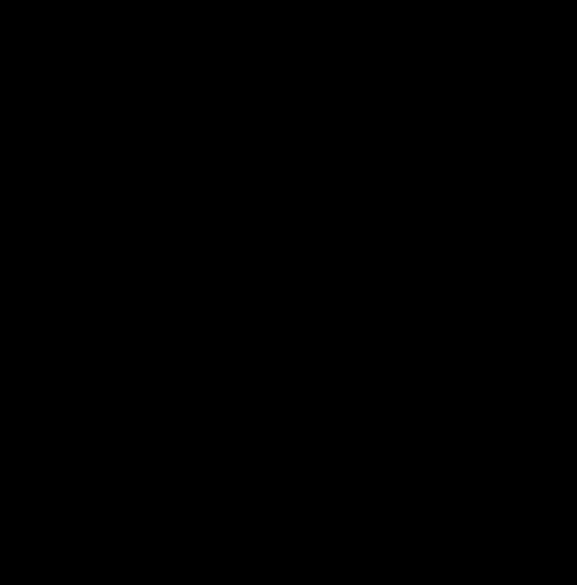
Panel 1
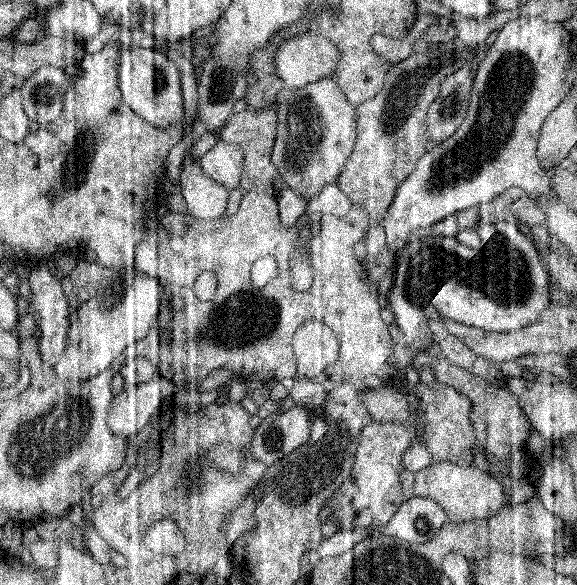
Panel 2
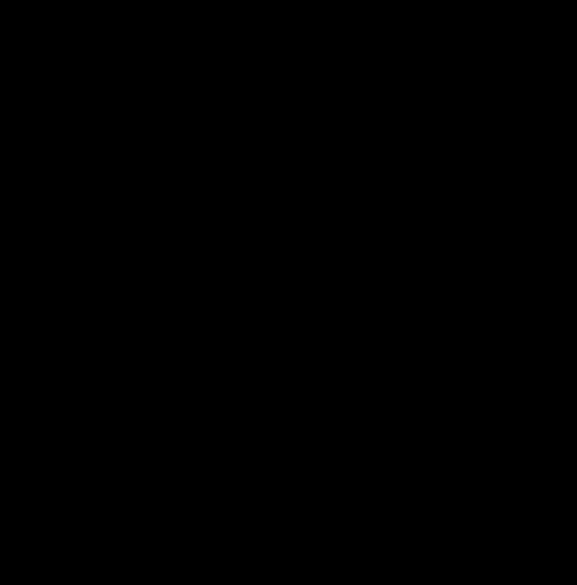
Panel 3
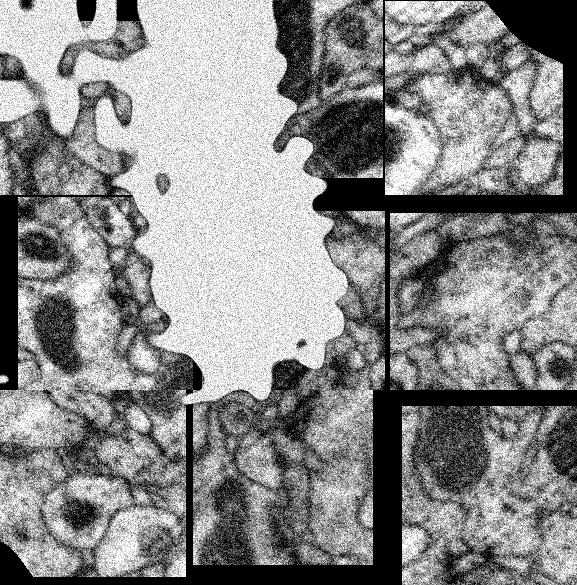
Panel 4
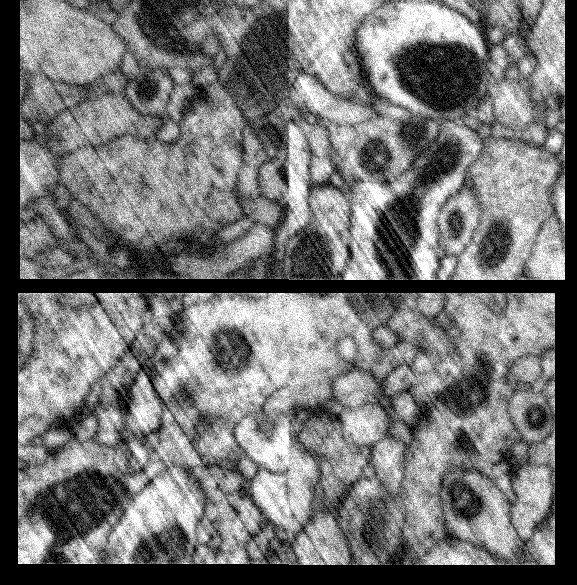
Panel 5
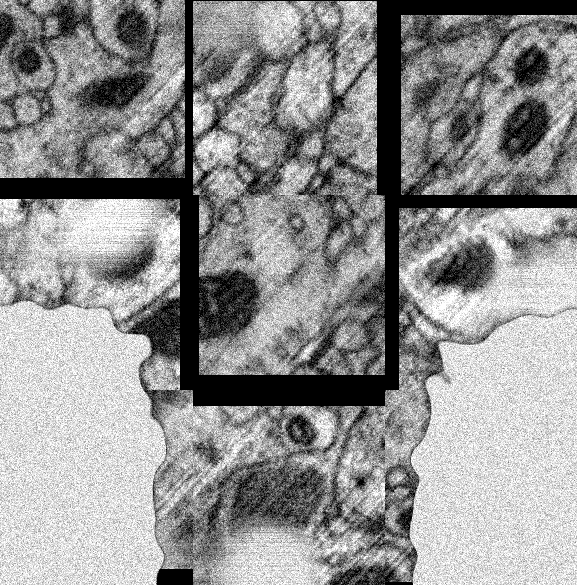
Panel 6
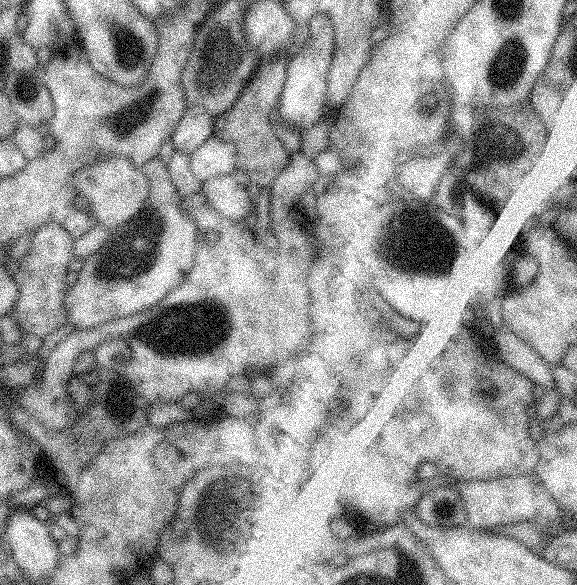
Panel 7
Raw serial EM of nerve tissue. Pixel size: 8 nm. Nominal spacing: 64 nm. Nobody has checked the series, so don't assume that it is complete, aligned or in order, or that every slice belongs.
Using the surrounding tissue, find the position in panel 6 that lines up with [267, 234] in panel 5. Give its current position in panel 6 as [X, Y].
[342, 345]

